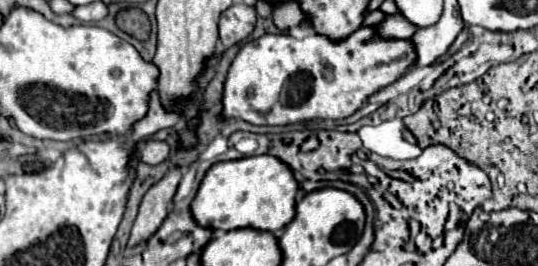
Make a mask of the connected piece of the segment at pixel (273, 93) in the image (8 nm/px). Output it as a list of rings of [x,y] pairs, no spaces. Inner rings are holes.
[[[364,26],[342,42],[330,42],[328,38],[322,36],[306,36],[302,40],[296,40],[290,34],[266,34],[258,40],[244,44],[236,54],[224,84],[224,98],[222,98],[224,112],[226,118],[244,118],[250,124],[270,124],[270,126],[298,124],[316,118],[324,120],[346,118],[354,114],[372,94],[402,78],[414,62],[416,62],[416,50],[412,40],[384,38],[378,34],[378,28],[374,26]],[[290,76],[292,76],[292,100],[282,102],[280,92],[284,84],[290,80]]]

